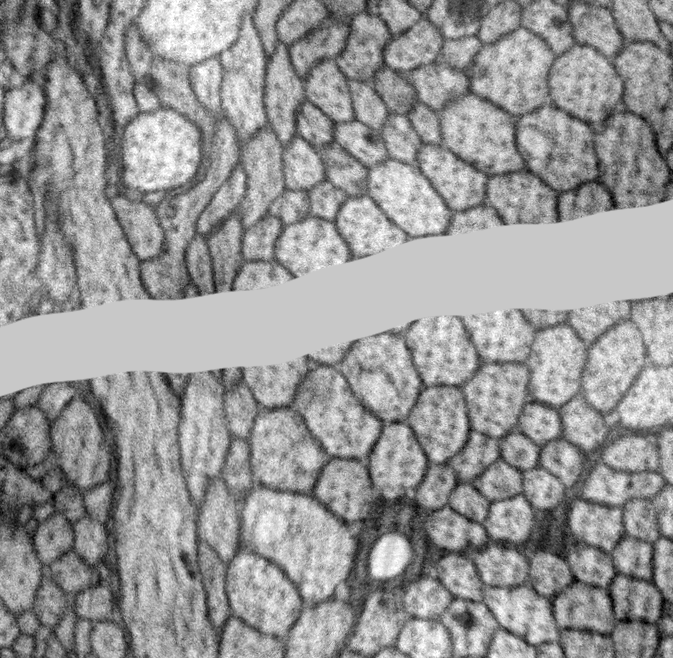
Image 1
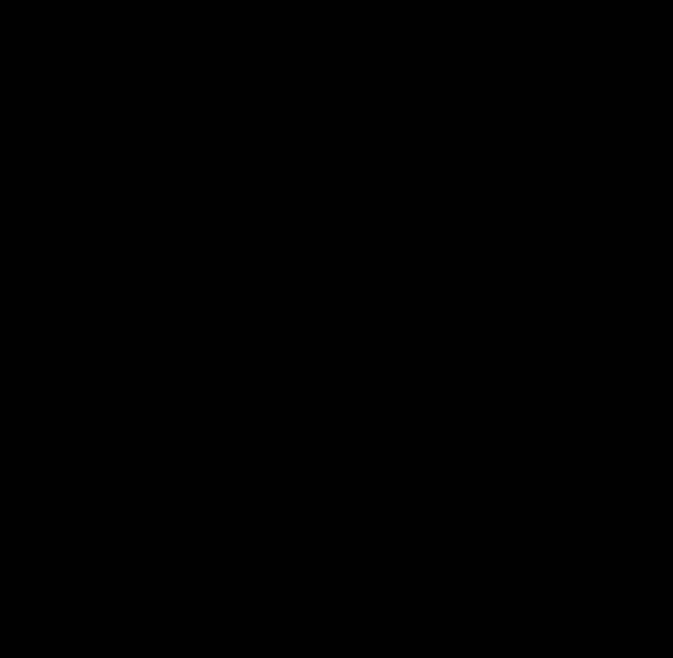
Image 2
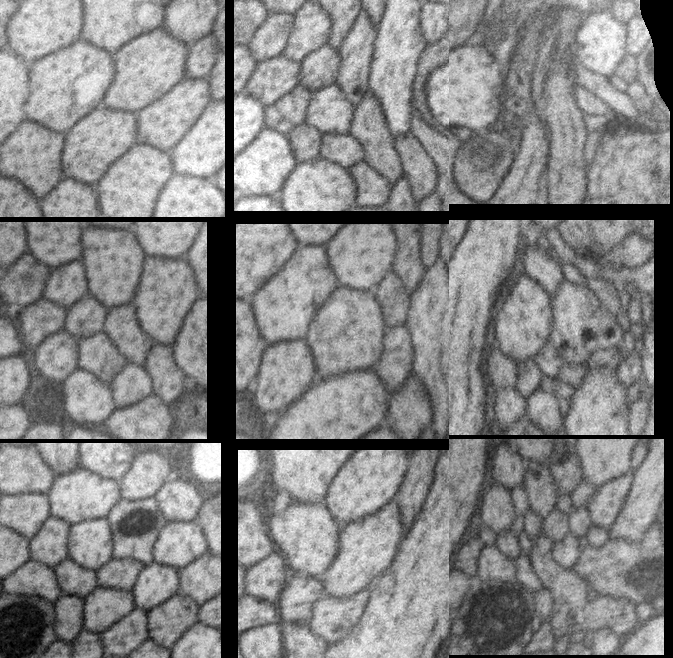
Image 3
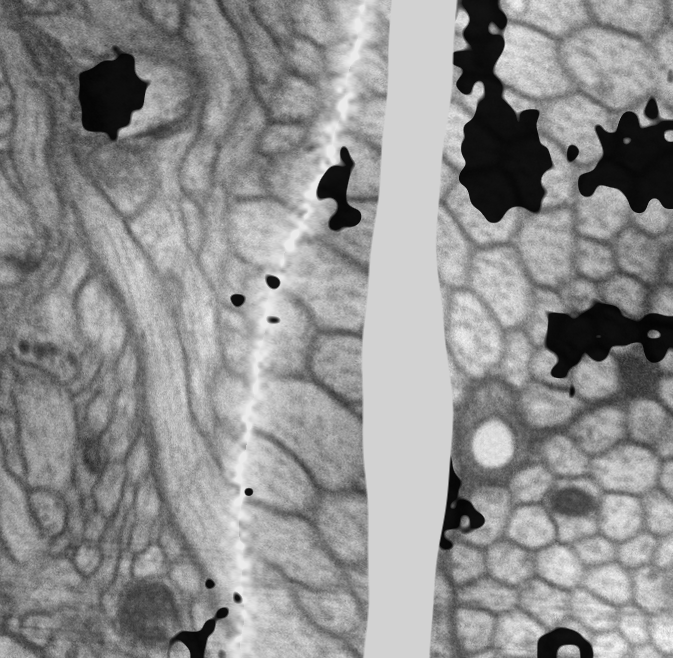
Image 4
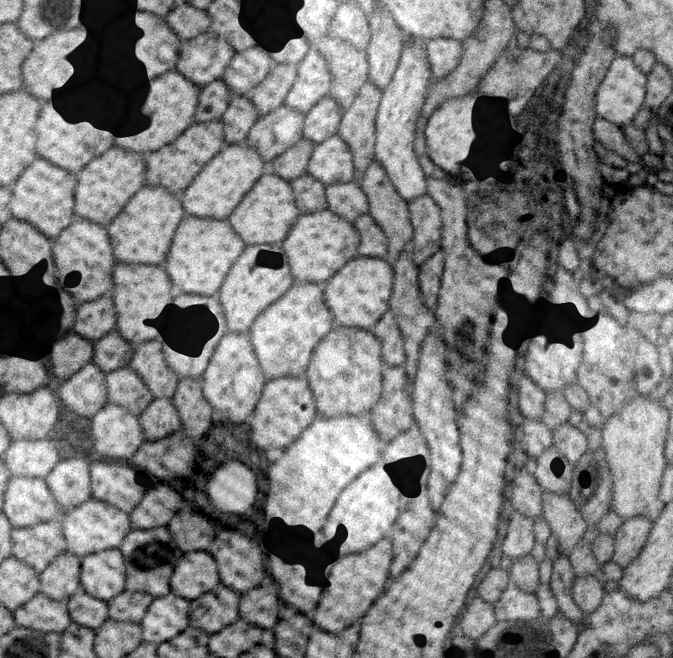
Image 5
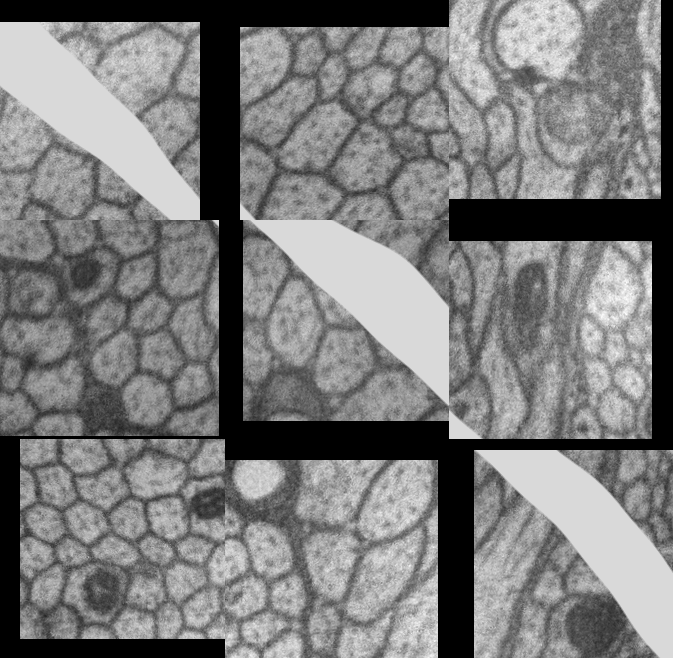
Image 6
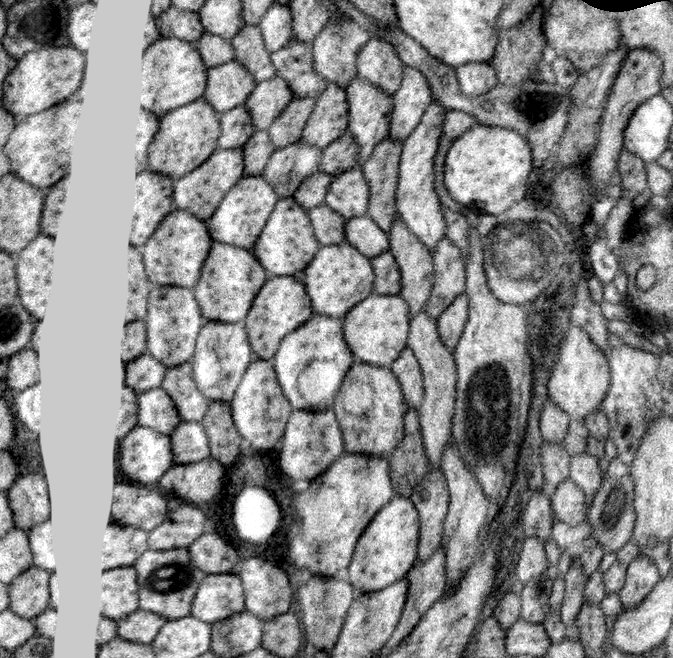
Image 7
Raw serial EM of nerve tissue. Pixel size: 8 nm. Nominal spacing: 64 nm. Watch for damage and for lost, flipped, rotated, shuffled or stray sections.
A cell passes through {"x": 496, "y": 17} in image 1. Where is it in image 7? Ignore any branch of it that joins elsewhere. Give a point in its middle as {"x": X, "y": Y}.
{"x": 176, "y": 23}

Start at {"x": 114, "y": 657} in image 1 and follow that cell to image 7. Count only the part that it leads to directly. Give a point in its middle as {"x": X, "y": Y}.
{"x": 532, "y": 562}

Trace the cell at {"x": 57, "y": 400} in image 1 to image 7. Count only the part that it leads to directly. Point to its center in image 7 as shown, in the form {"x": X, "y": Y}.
{"x": 586, "y": 314}

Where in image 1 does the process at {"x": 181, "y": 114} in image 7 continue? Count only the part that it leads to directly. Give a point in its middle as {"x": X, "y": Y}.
{"x": 483, "y": 136}

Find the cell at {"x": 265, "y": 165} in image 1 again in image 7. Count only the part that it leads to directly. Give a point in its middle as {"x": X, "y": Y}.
{"x": 415, "y": 261}

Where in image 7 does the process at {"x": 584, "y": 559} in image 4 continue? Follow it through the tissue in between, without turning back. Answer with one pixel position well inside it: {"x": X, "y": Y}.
{"x": 140, "y": 627}

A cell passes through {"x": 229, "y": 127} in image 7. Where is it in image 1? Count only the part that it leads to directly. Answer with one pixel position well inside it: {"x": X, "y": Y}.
{"x": 424, "y": 120}

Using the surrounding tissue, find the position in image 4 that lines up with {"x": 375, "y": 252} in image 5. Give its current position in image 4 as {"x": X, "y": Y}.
{"x": 251, "y": 196}

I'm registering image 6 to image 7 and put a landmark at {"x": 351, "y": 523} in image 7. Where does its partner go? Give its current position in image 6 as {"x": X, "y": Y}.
{"x": 356, "y": 477}

